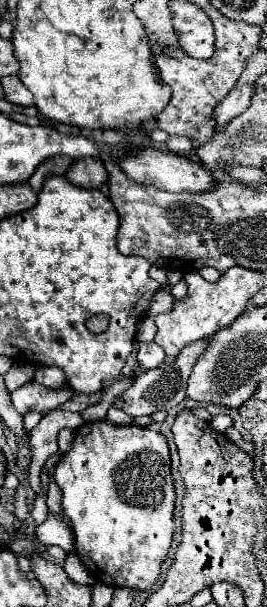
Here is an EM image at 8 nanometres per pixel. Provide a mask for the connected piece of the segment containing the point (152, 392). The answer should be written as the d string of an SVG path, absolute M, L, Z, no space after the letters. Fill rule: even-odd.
M197 340L195 344L187 344L187 348L181 350L181 354L173 360L173 362L165 362L153 370L145 370L143 374L139 374L133 382L133 386L129 390L125 390L123 394L119 394L113 404L117 408L121 408L123 412L127 412L129 416L137 418L137 416L149 416L157 410L171 410L175 408L181 400L185 400L185 388L187 388L187 380L191 374L191 368L195 364L195 360L199 358L199 354L205 350L207 340Z

